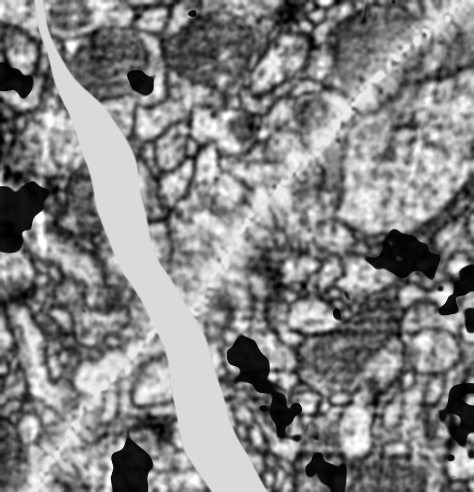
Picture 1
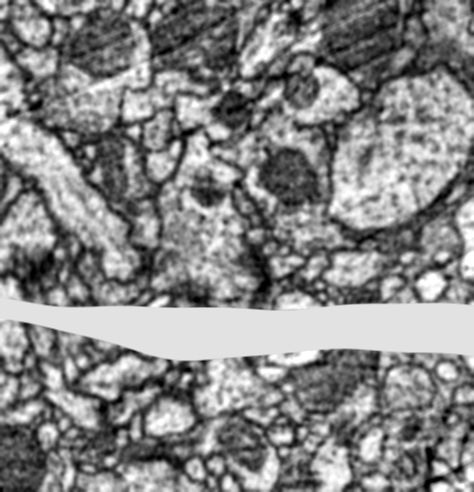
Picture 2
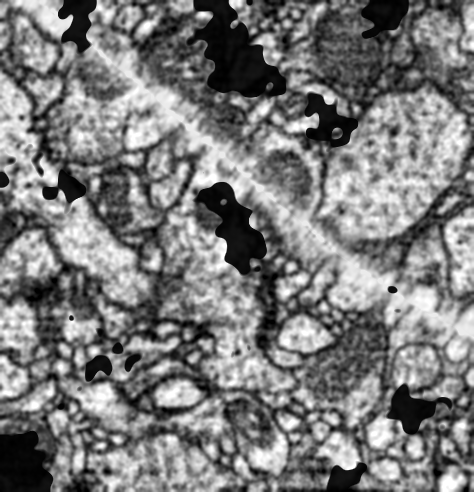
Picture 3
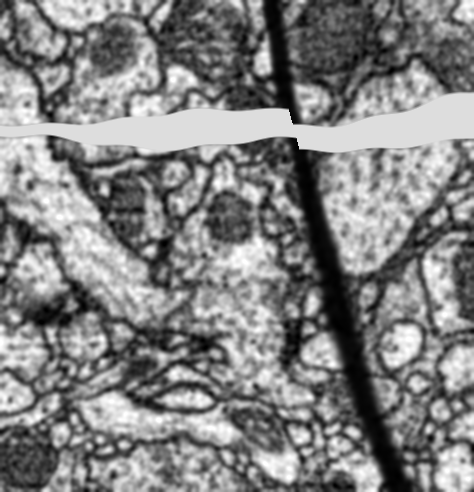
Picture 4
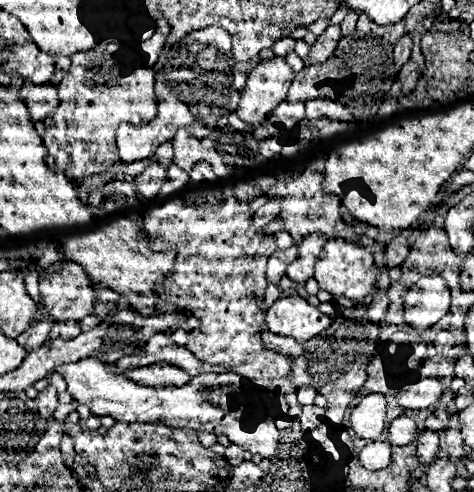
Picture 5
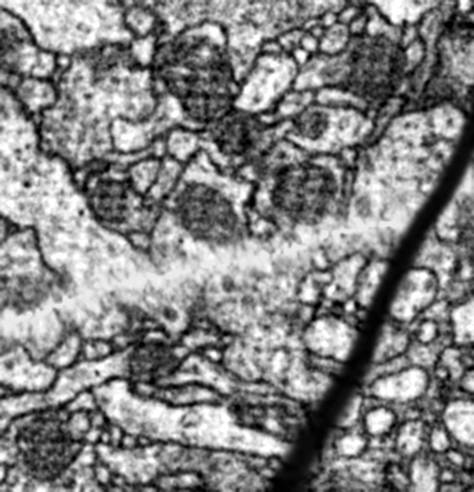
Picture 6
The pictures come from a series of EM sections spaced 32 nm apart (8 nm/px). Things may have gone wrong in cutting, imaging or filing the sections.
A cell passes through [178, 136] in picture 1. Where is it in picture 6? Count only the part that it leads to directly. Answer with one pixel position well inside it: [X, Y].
[142, 175]

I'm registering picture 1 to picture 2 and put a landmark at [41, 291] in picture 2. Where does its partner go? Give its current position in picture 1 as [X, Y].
[27, 312]

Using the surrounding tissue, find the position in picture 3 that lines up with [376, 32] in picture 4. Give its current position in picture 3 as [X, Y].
[389, 53]

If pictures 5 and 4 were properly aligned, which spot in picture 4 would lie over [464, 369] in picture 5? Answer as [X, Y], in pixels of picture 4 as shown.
[437, 411]

